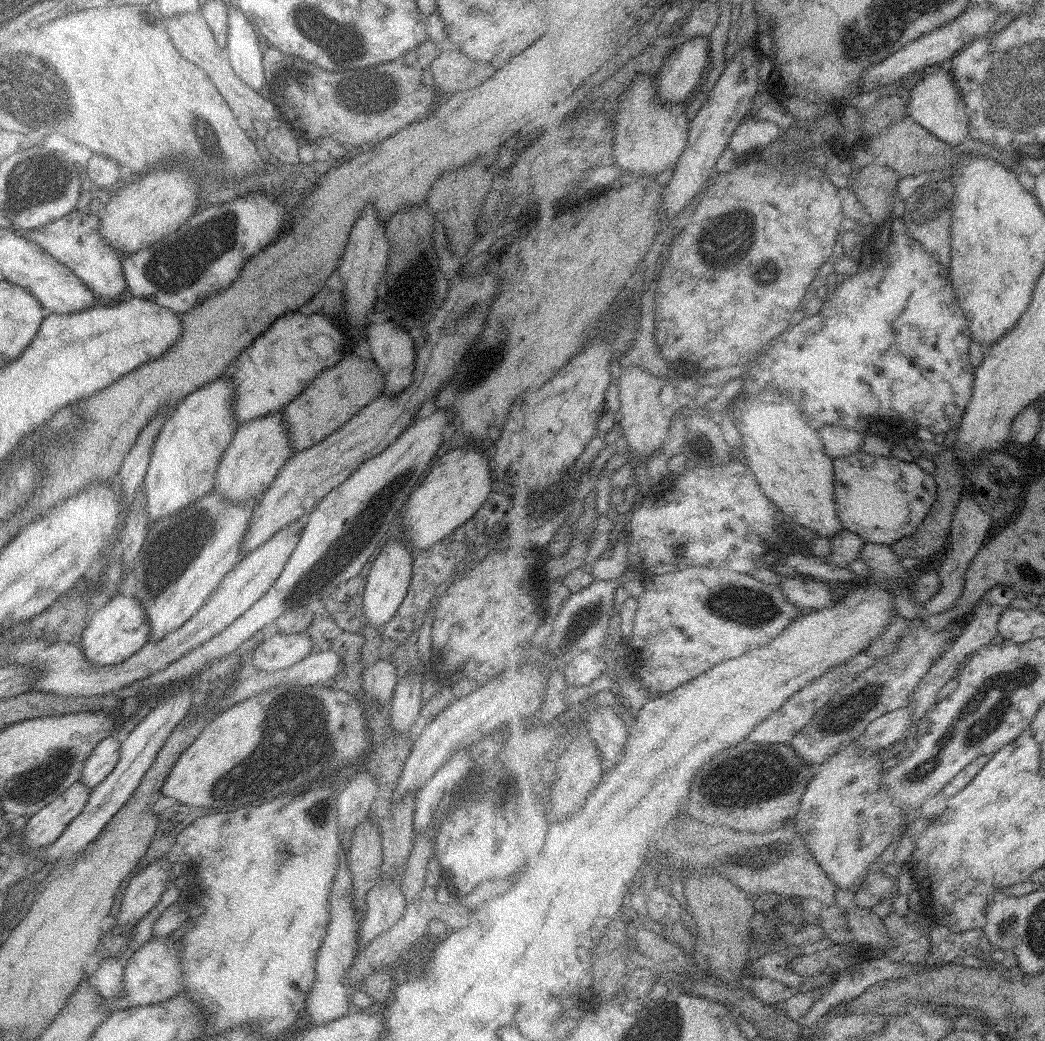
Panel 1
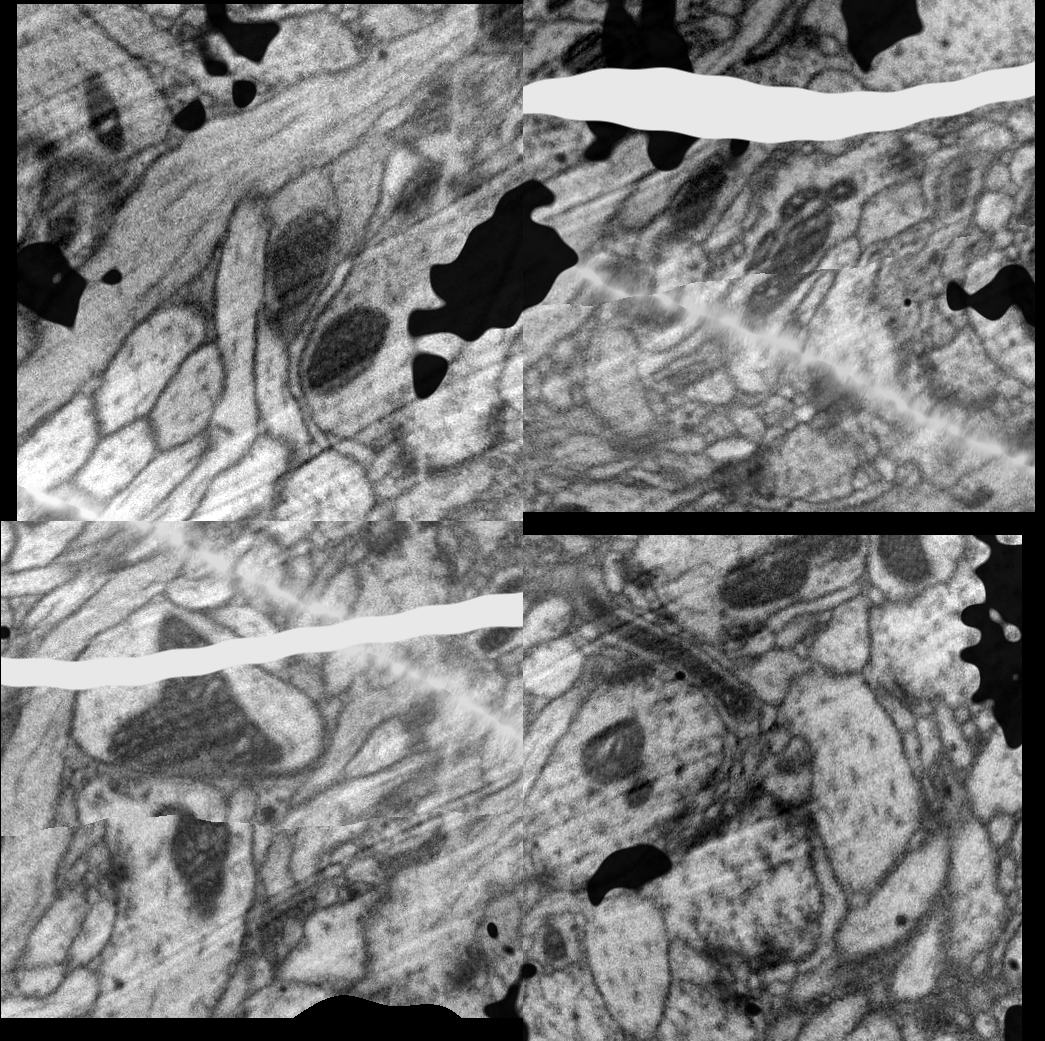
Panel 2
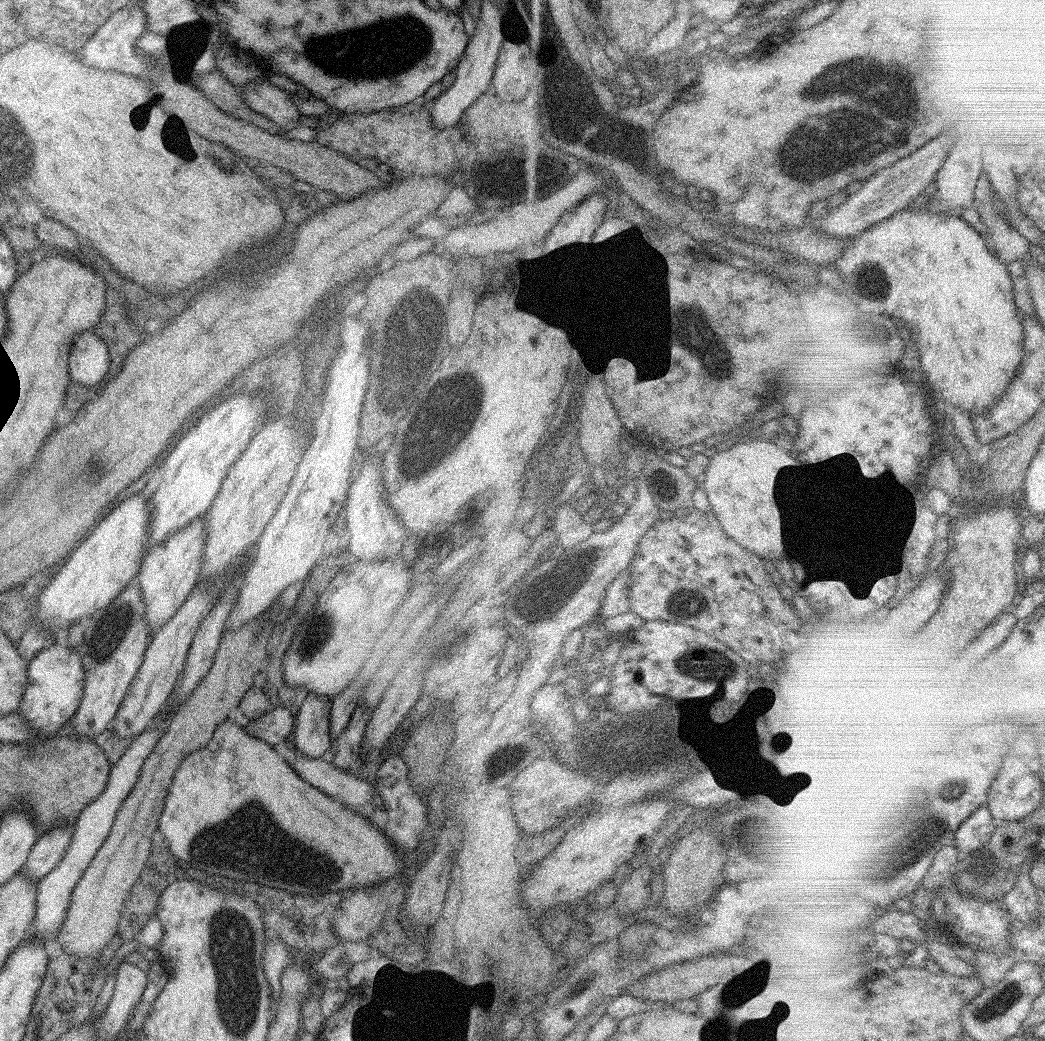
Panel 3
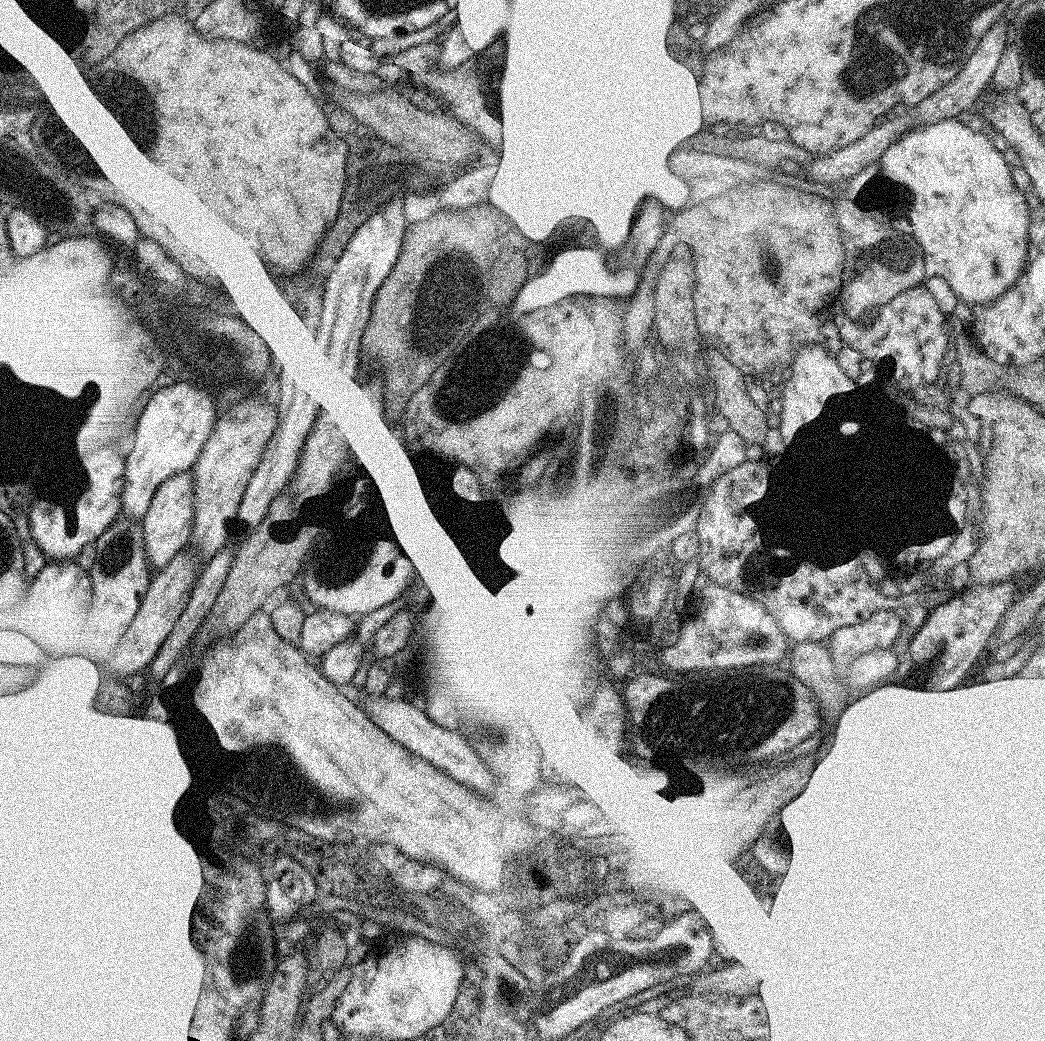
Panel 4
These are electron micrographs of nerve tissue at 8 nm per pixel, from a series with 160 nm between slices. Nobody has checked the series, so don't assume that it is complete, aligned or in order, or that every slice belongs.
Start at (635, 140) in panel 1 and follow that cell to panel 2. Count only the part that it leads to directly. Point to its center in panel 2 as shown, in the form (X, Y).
(553, 668)

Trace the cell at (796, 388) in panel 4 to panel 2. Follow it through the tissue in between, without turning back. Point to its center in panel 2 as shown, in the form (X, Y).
(627, 947)

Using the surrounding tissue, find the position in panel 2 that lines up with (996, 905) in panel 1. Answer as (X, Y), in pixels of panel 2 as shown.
(889, 434)

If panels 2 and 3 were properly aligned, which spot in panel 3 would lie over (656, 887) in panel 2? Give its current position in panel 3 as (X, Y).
(774, 445)

